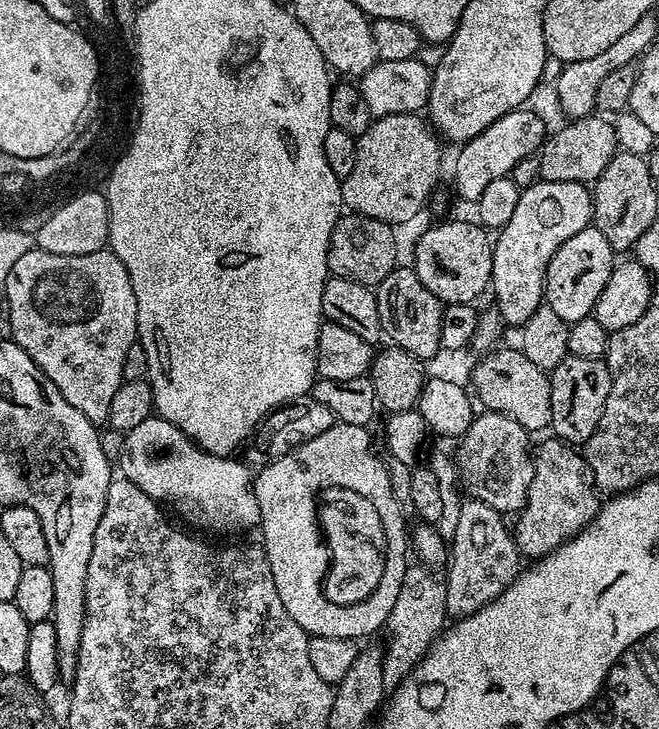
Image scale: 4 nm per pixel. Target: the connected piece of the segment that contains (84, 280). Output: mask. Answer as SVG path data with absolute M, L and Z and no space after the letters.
M111 250L95 252L94 254L78 254L77 256L33 253L31 256L18 258L18 262L14 262L14 270L10 270L10 274L6 278L6 286L2 289L2 296L8 299L6 307L10 318L10 326L12 327L10 339L19 348L26 350L26 354L30 354L32 361L44 371L46 378L50 378L50 382L54 382L54 386L58 386L62 398L66 398L66 402L70 402L70 406L74 406L74 410L82 410L82 414L86 414L86 418L90 423L97 426L103 425L107 421L110 412L110 401L114 398L114 394L118 394L118 386L125 381L122 374L122 365L126 363L126 350L130 350L130 346L137 343L138 340L134 286L130 286L130 274L126 274L126 266L122 266L120 259Z

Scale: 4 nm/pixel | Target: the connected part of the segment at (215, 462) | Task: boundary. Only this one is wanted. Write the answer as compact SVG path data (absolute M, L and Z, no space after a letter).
M159 414L148 416L146 422L124 433L118 472L123 479L134 482L134 486L150 494L152 500L169 509L172 507L178 515L185 516L200 528L209 528L212 532L240 532L243 528L255 529L260 523L254 476L251 471L248 473L247 466L239 464L232 456L215 456L202 450L190 437L182 434L178 426L166 422Z

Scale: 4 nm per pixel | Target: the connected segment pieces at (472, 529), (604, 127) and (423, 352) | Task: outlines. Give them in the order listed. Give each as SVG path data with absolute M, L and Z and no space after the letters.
M471 498L461 499L458 510L458 526L454 528L454 534L450 537L450 563L447 565L446 579L446 606L448 616L459 618L469 616L478 611L482 606L494 602L502 590L506 590L514 582L514 578L522 571L522 553L516 547L515 535L504 525L505 517L494 506L486 506L486 502Z
M591 114L569 119L565 128L545 139L538 155L540 157L540 179L554 182L578 182L591 185L610 166L616 157L616 125L600 114Z
M397 266L392 269L380 284L375 285L376 301L378 302L378 318L382 322L382 333L388 336L393 345L410 354L414 358L431 362L436 355L441 355L442 349L442 314L444 305L418 278L415 267Z

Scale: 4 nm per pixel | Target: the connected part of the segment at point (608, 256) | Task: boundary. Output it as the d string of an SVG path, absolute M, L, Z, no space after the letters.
M589 226L578 230L578 234L574 234L574 238L566 238L566 242L554 250L554 258L550 258L544 279L544 304L569 325L593 315L598 294L602 294L606 282L610 282L613 267L614 253L610 242L602 238L597 228Z

